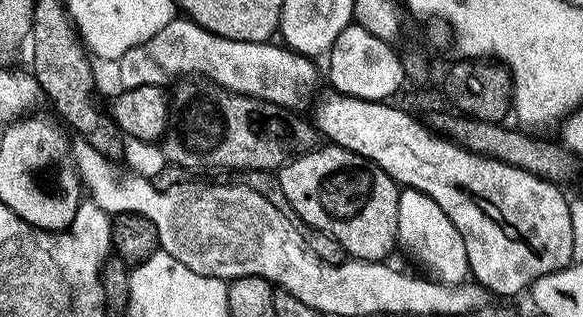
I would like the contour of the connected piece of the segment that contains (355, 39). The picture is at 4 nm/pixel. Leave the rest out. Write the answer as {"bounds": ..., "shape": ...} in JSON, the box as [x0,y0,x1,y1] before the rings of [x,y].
{"bounds":[327,23,406,102],"shape":[[[350,23],[327,53],[329,59],[329,81],[334,90],[346,97],[358,97],[364,101],[388,102],[406,84],[402,54],[393,50],[390,42],[371,35],[363,27]]]}

